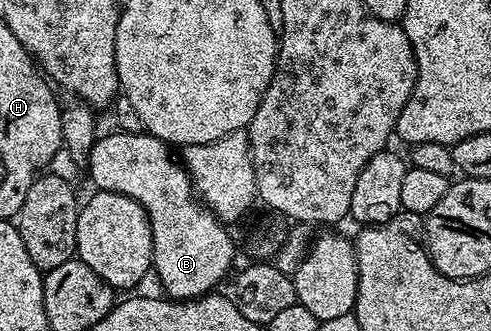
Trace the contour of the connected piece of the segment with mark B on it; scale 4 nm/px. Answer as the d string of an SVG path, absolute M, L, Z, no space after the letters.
M127 132L117 134L102 133L91 148L87 173L97 190L119 192L131 196L147 212L153 237L152 273L157 273L166 295L174 300L202 298L204 294L216 291L225 277L230 277L229 269L233 266L233 238L228 234L226 223L209 211L209 207L197 197L193 180L188 170L175 157L168 142L159 140L154 134Z

